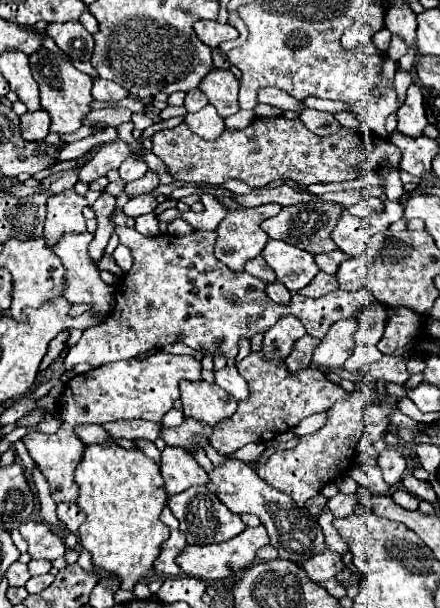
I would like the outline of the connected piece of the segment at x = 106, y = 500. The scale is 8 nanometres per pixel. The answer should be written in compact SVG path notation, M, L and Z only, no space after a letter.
M114 442L90 444L84 450L82 462L74 470L74 480L78 484L78 508L86 514L84 524L78 528L80 544L92 554L92 562L98 568L114 572L122 580L122 590L132 591L134 586L152 570L162 542L170 536L166 524L160 522L160 510L164 508L168 494L164 492L160 466L142 454L142 450L124 450Z

